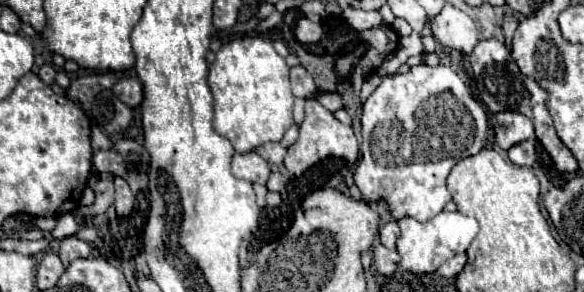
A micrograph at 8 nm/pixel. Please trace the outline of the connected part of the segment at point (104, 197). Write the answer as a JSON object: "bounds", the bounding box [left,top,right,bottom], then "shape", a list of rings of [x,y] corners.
{"bounds":[79,177,113,217],"shape":[[[90,177],[87,185],[95,191],[95,203],[91,207],[79,207],[81,213],[85,213],[87,217],[93,217],[97,213],[105,213],[109,209],[109,205],[113,203],[113,181],[102,177]]]}

